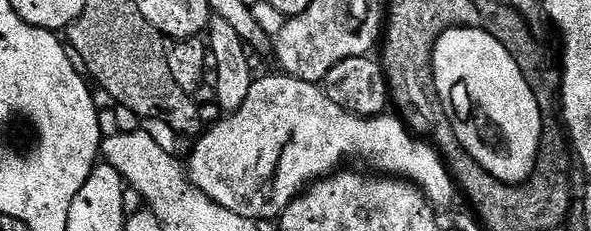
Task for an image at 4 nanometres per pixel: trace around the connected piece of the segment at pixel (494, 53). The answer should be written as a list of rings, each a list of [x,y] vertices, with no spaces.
[[[482,33],[444,35],[442,45],[438,45],[434,52],[434,82],[444,111],[456,131],[456,139],[460,139],[468,155],[472,155],[488,175],[518,181],[518,177],[526,177],[526,173],[530,173],[530,165],[534,165],[534,145],[538,145],[537,130],[542,127],[542,112],[538,97],[530,97],[526,81],[518,77],[518,69],[514,69],[514,61],[502,53],[502,45],[494,45],[494,41],[490,41],[490,37],[482,37]]]

